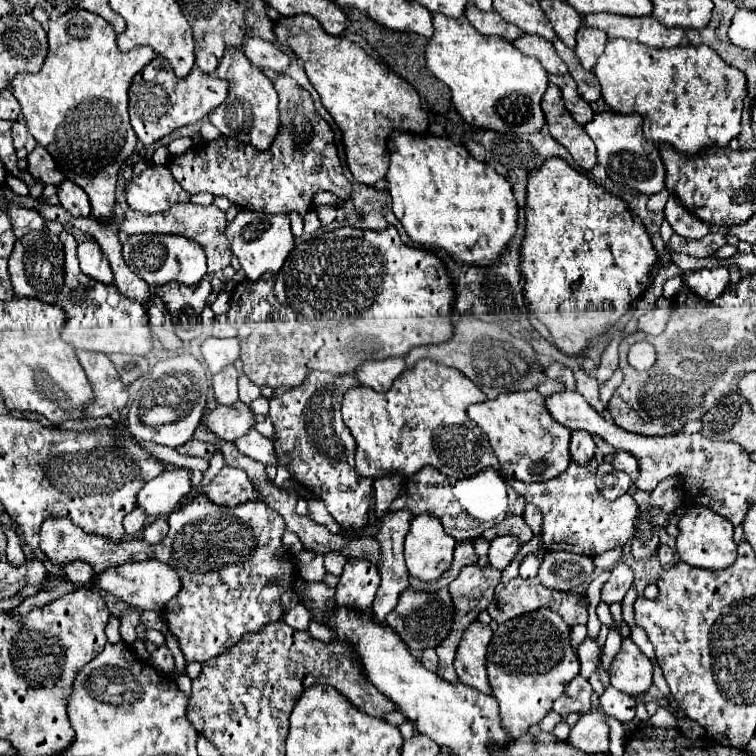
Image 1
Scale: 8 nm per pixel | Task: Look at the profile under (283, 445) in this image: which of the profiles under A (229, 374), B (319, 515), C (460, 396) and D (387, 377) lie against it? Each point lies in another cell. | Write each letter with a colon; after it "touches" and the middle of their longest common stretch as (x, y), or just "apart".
A: apart
B: touches (326, 509)
C: touches (352, 434)
D: touches (357, 378)

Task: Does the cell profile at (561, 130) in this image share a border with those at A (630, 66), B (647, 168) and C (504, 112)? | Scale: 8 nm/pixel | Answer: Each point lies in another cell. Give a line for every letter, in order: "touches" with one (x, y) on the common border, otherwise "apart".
A: apart
B: touches (593, 142)
C: touches (540, 104)

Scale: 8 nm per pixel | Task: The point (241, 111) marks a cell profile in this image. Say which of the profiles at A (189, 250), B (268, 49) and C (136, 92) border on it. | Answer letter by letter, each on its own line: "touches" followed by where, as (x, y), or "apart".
A: apart
B: touches (249, 59)
C: touches (226, 96)

